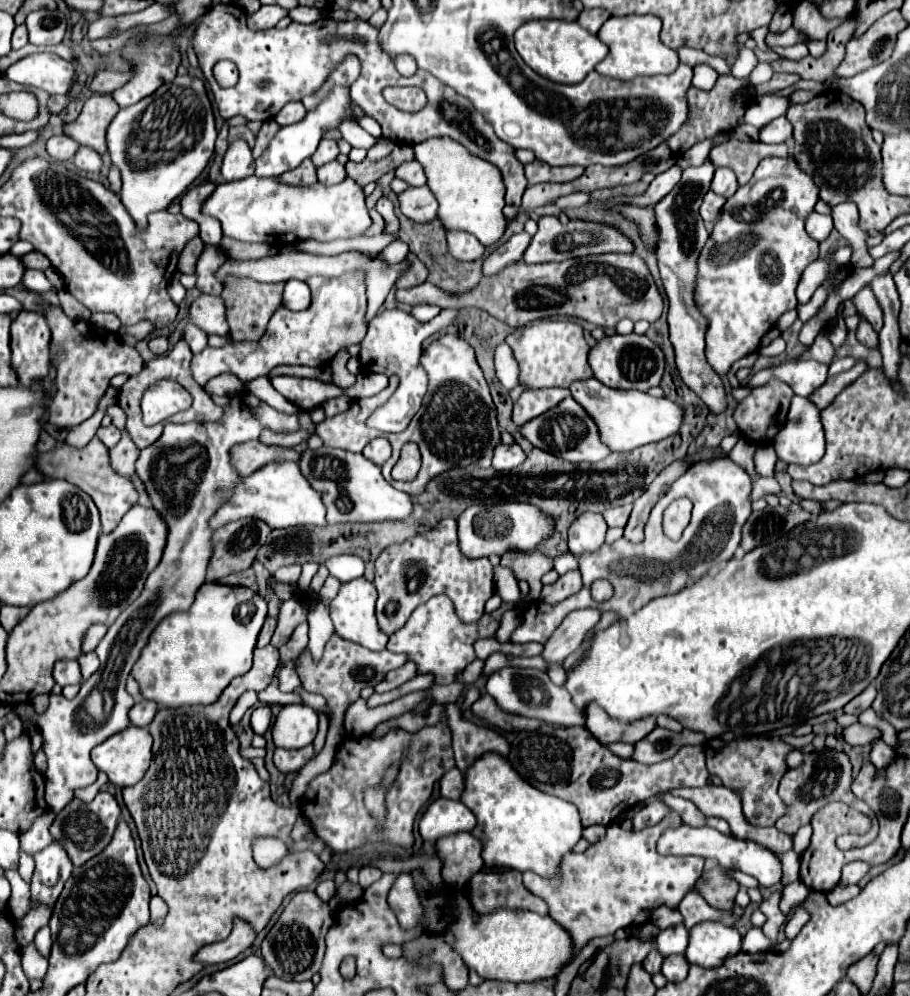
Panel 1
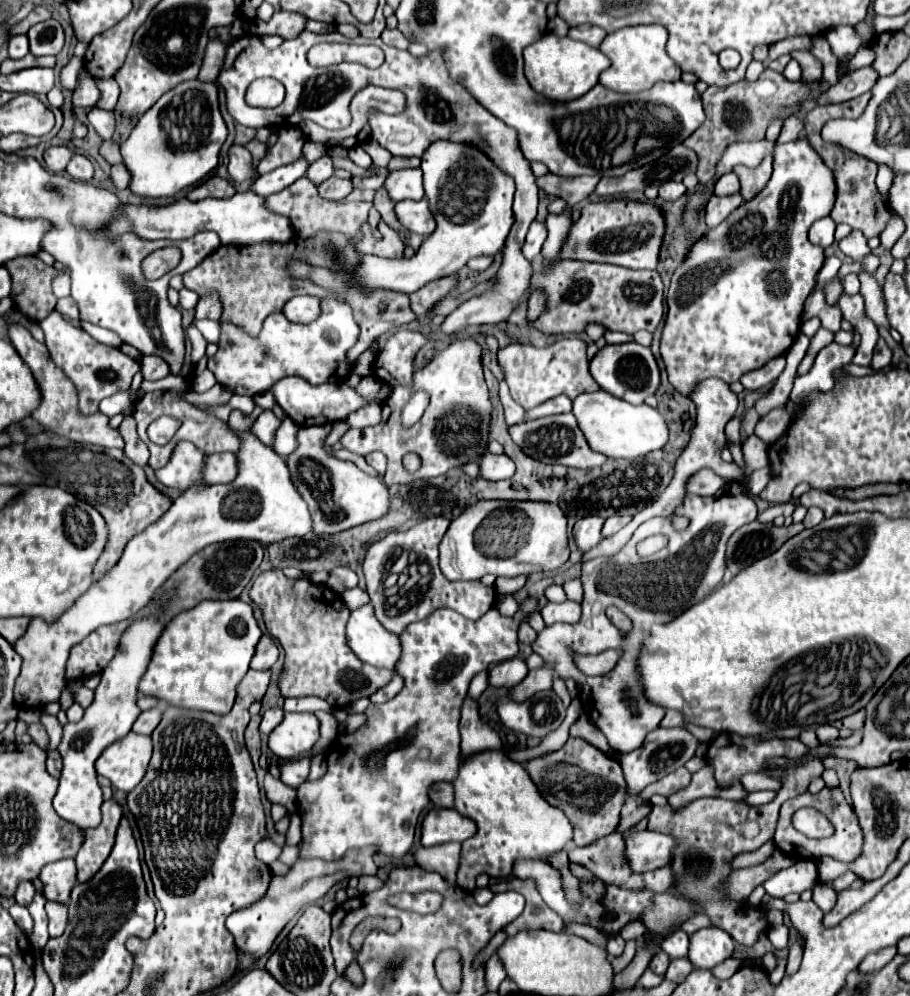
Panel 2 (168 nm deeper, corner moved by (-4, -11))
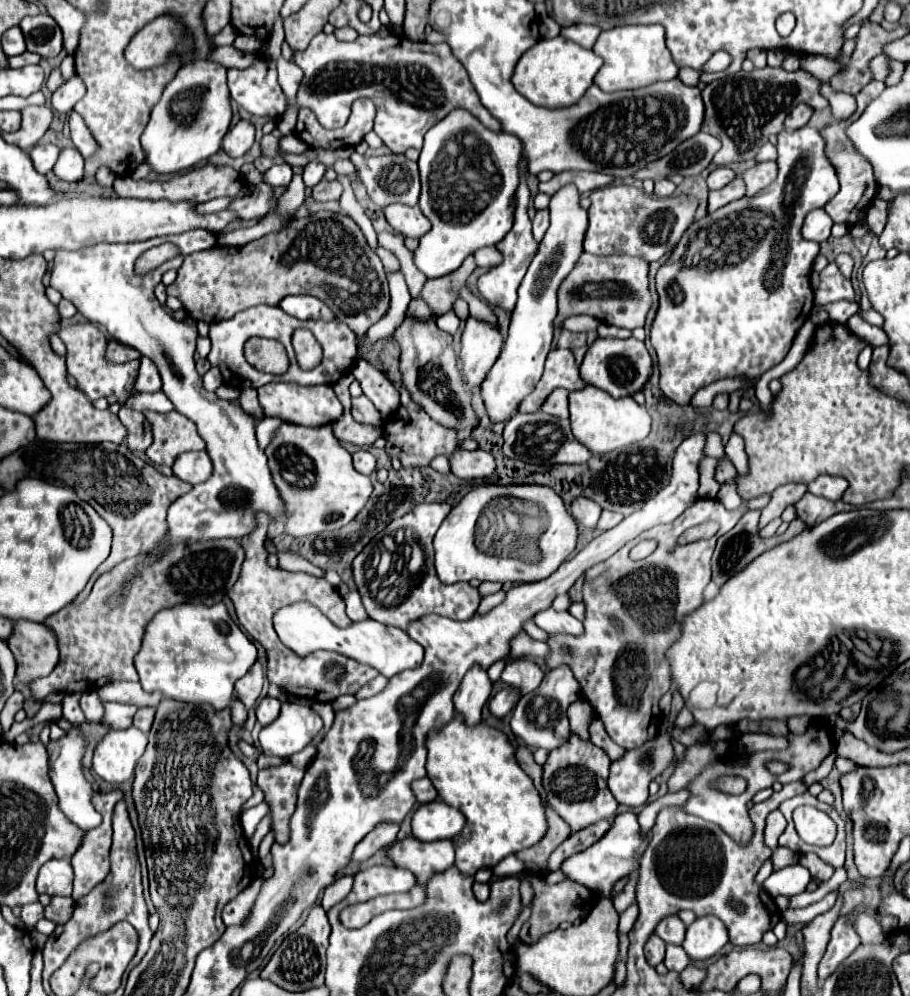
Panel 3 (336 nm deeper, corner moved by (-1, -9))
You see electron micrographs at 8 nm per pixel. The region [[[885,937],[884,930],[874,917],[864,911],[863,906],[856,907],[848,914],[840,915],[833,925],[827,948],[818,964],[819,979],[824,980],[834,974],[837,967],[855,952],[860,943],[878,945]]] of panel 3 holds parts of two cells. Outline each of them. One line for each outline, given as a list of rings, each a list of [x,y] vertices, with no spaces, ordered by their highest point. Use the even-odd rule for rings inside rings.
[[[863,906],[856,907],[848,914],[840,915],[833,925],[827,948],[818,964],[819,979],[824,980],[834,974],[837,967],[860,945],[860,937],[857,935],[854,923],[863,911]]]
[[[865,911],[856,918],[854,925],[857,935],[860,937],[860,943],[863,945],[878,945],[885,940],[884,930],[874,917],[869,916]]]

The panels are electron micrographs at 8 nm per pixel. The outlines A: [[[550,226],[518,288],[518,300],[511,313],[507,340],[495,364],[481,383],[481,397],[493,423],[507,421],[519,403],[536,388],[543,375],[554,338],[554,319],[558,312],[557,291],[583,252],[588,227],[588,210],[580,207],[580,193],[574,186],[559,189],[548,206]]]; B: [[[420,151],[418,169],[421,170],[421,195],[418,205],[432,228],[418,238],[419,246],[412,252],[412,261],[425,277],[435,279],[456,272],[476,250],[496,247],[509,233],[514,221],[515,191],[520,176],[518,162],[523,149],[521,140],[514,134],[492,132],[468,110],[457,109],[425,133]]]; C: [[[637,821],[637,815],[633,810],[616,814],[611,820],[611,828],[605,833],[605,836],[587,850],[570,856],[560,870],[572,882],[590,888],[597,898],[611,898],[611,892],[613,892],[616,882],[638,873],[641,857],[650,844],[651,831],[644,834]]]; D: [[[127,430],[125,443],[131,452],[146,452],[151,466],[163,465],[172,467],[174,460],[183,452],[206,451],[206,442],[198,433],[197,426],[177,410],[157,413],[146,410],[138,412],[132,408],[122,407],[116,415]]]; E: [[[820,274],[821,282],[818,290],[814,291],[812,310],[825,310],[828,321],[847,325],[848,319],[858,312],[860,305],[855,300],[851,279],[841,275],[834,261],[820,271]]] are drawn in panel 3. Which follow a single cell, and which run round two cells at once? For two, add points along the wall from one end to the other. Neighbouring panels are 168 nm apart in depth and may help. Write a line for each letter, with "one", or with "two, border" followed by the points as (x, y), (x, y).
A: one
B: one
C: one
D: two, border (142, 412), (150, 426), (152, 435), (152, 441), (146, 448), (146, 451)
E: two, border (855, 300), (839, 299), (814, 306)

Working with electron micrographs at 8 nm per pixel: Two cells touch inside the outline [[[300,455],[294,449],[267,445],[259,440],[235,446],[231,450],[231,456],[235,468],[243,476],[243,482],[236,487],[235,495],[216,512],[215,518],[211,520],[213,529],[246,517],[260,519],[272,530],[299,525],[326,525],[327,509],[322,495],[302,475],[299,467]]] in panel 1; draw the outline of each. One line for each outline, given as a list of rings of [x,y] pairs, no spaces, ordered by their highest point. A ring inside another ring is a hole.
[[[259,440],[235,446],[231,450],[235,468],[240,476],[247,477],[269,463],[300,462],[300,453],[278,445],[267,445]]]
[[[299,462],[269,463],[252,475],[243,477],[243,482],[236,487],[235,495],[216,512],[211,526],[216,530],[233,520],[246,517],[260,519],[272,530],[299,525],[322,527],[327,524],[327,509],[321,493],[302,475]]]

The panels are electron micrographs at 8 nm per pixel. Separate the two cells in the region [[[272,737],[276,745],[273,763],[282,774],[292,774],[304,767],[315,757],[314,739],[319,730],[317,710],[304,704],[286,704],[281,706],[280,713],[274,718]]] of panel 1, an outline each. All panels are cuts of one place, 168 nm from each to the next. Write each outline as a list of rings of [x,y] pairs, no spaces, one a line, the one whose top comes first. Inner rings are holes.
[[[286,704],[281,706],[271,728],[276,748],[302,749],[313,744],[318,733],[317,710],[304,704]]]
[[[314,744],[295,750],[276,748],[276,751],[274,751],[273,763],[282,774],[287,775],[302,769],[315,755]]]

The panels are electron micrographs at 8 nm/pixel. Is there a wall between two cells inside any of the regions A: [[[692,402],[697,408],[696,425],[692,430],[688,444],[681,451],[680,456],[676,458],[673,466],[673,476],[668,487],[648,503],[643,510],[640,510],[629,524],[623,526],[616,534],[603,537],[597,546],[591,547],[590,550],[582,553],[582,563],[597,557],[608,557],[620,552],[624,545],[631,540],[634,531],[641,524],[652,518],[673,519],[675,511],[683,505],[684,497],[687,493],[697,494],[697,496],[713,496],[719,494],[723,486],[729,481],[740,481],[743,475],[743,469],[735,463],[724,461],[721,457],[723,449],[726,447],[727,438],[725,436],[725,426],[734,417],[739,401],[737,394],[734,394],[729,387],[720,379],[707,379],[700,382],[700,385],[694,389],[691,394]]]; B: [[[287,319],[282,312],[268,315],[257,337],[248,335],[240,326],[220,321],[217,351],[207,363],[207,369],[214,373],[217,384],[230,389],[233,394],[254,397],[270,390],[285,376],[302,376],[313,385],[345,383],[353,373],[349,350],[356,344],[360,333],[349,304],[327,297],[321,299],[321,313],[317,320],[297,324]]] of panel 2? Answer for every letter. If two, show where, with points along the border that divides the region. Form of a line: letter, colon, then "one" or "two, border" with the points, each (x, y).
A: two, border (729, 480), (711, 469), (702, 468), (687, 482), (687, 492)
B: one

